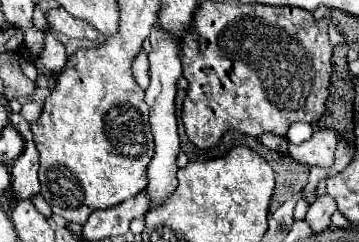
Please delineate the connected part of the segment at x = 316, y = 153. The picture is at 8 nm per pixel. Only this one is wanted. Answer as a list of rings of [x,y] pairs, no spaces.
[[[319,129],[313,133],[309,141],[303,141],[299,145],[289,143],[289,155],[307,165],[331,167],[335,159],[335,147],[337,133],[333,129]]]

